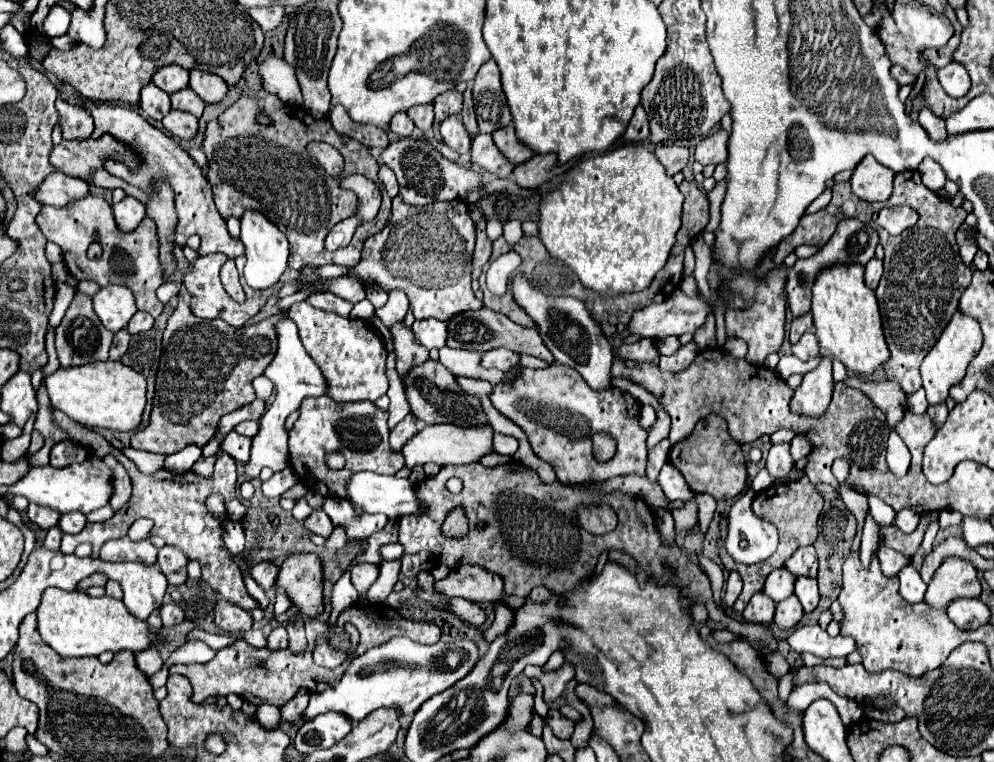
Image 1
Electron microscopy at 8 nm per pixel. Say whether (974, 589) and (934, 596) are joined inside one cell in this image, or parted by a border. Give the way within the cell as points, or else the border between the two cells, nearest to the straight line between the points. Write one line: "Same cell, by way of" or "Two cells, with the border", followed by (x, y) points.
Same cell, by way of (955, 584)

